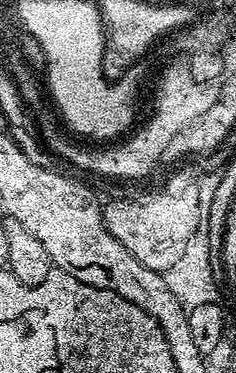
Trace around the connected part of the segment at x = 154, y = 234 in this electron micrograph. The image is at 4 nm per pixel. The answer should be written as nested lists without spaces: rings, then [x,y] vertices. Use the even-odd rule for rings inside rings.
[[[175,174],[160,190],[143,194],[140,198],[115,198],[103,206],[105,228],[145,264],[165,272],[181,260],[181,252],[189,244],[193,232],[201,226],[201,202],[199,206],[199,186],[191,174]]]

